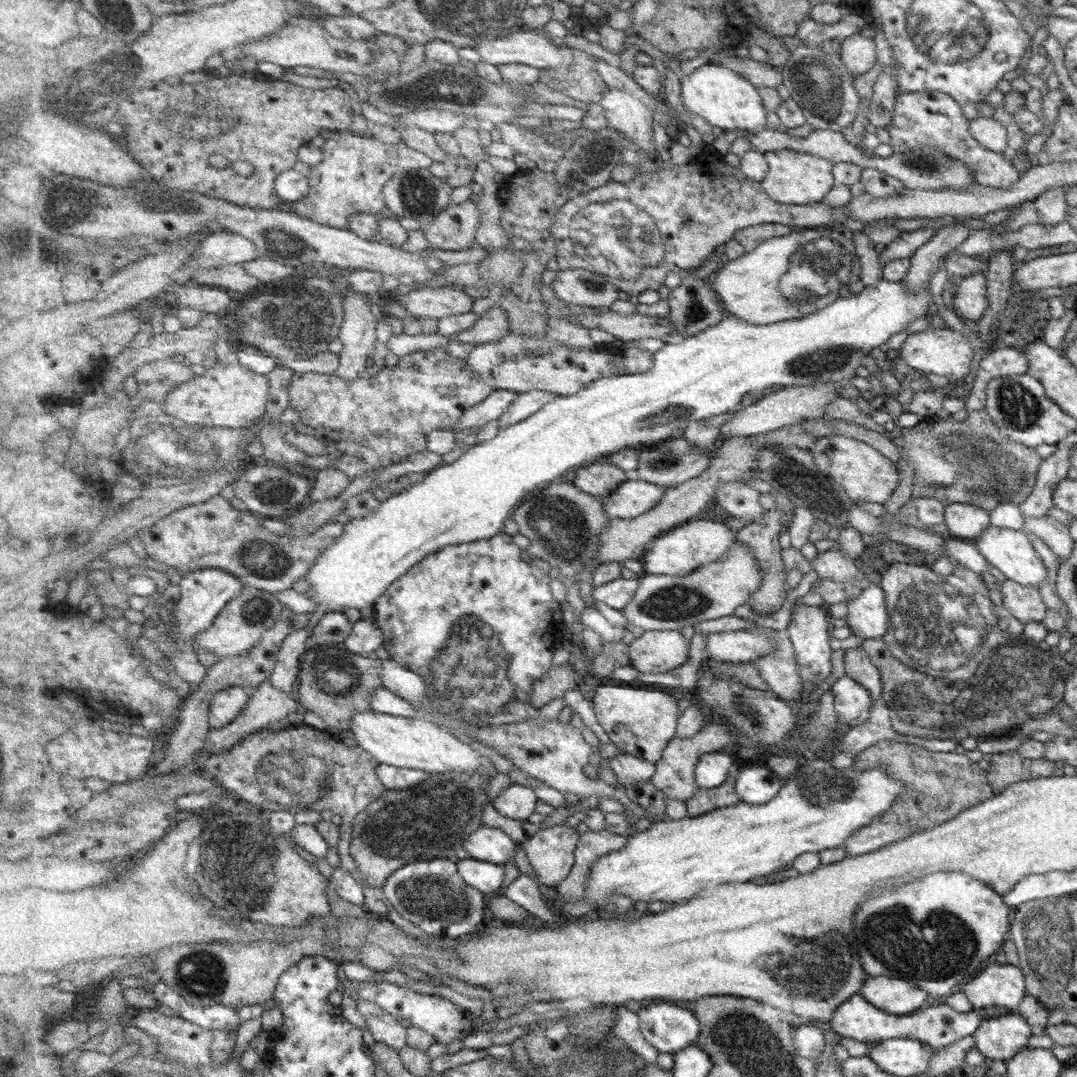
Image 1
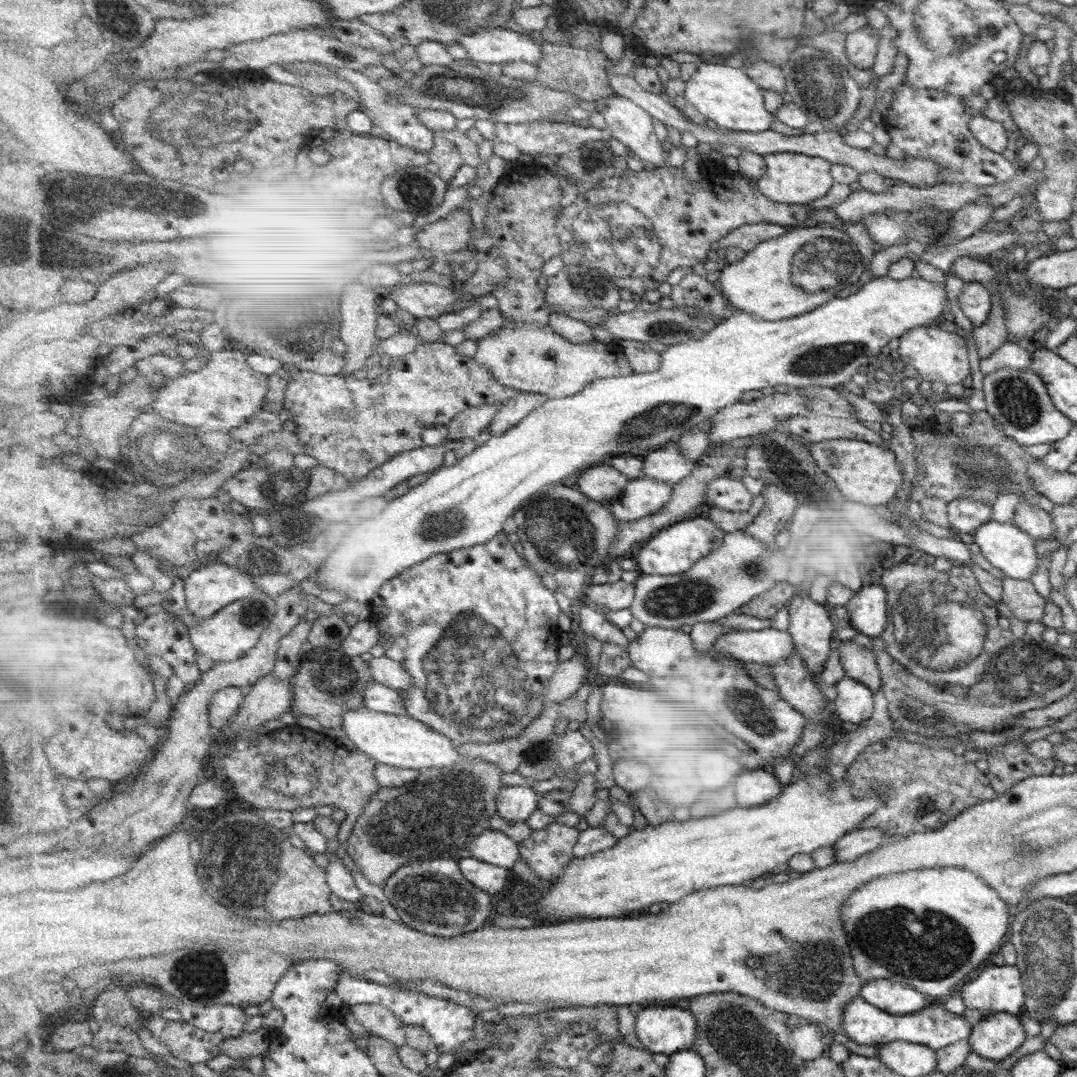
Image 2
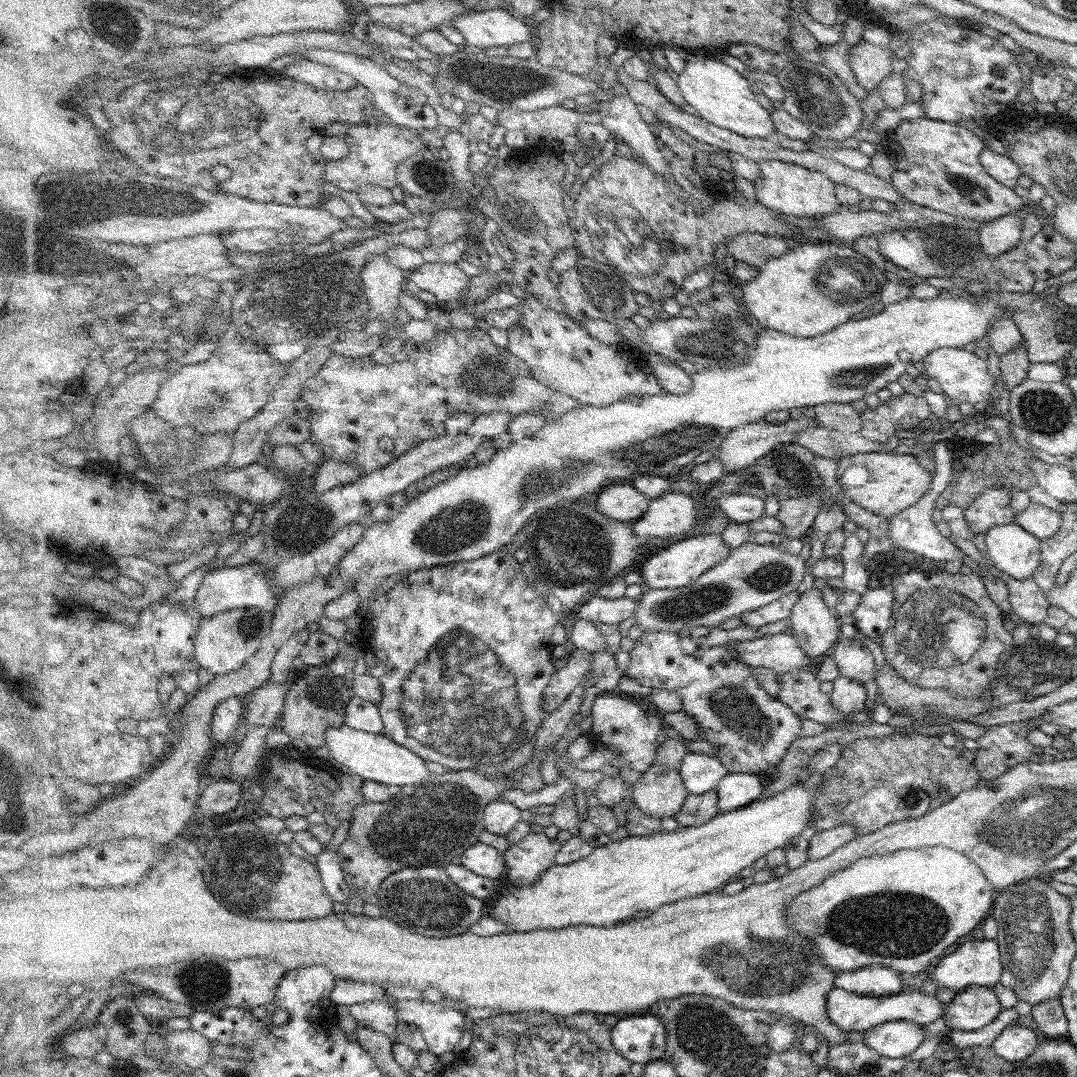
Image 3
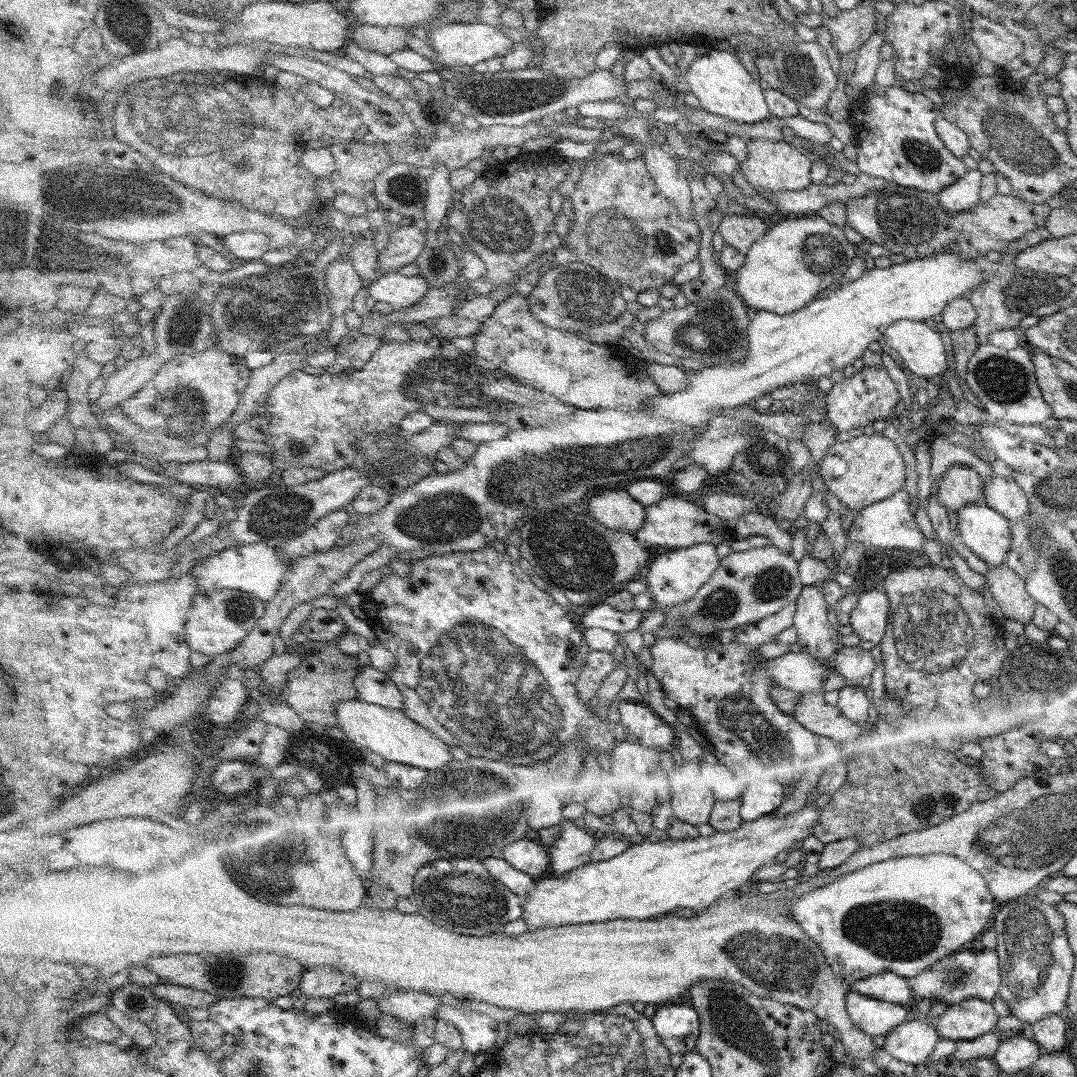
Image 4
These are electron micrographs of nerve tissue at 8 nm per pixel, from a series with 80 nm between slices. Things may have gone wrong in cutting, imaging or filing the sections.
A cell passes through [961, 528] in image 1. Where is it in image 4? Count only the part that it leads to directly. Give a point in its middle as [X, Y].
[958, 487]

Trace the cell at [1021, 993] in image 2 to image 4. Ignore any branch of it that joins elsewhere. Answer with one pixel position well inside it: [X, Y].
[963, 975]

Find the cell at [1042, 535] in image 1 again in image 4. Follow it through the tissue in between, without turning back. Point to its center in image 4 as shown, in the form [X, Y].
[1001, 493]

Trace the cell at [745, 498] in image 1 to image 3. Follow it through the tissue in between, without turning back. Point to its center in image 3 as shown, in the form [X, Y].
[745, 509]

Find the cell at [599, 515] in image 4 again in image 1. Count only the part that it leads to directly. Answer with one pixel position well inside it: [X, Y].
[603, 479]

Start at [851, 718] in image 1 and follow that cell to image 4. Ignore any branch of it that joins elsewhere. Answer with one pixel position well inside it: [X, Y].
[853, 702]

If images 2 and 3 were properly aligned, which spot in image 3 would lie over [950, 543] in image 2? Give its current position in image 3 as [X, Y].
[962, 549]

